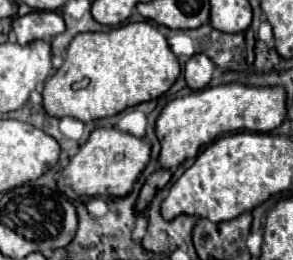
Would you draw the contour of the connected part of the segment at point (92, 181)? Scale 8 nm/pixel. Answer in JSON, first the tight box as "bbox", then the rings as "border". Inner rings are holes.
{"bbox":[58,129,150,201],"border":[[[94,129],[88,141],[80,147],[80,151],[70,159],[70,163],[58,173],[58,191],[62,191],[68,199],[76,201],[80,197],[124,197],[136,177],[142,173],[150,159],[150,143],[144,139],[132,137],[118,129]],[[116,155],[124,155],[122,161],[114,161]]]}

